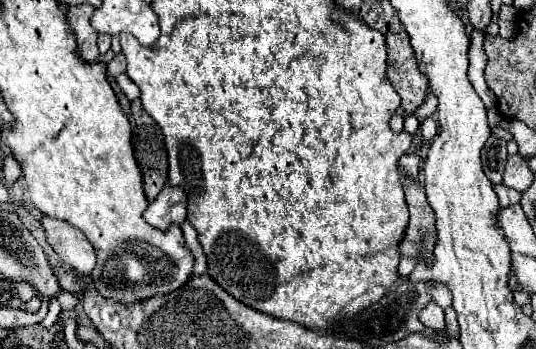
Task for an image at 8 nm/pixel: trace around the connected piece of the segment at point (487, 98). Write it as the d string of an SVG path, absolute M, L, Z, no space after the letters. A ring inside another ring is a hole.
M473 30L471 32L471 50L469 50L469 80L475 88L475 92L481 96L481 100L485 102L487 108L495 106L495 94L489 90L489 86L485 84L483 78L483 70L485 70L485 52L483 52L483 36L485 32Z

